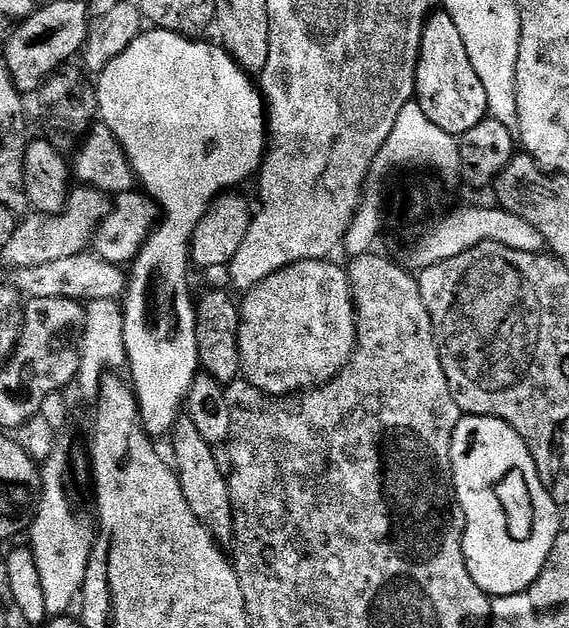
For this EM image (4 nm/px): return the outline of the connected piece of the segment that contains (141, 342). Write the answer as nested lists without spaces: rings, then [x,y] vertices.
[[[154,28],[153,30],[143,31],[142,35],[136,38],[136,42],[132,42],[132,46],[128,46],[128,50],[124,50],[124,54],[120,54],[116,58],[112,58],[112,62],[108,62],[108,66],[105,68],[105,70],[102,71],[102,73],[97,77],[96,80],[96,87],[98,90],[98,110],[100,113],[101,123],[108,130],[112,130],[112,134],[116,137],[116,139],[118,139],[119,142],[122,143],[123,148],[126,149],[126,157],[128,157],[128,159],[130,160],[130,165],[132,165],[132,167],[134,168],[134,174],[137,183],[141,185],[141,187],[144,189],[145,195],[149,196],[150,199],[153,200],[154,203],[157,204],[160,209],[160,219],[154,231],[151,232],[149,238],[146,239],[145,246],[143,246],[143,248],[140,249],[140,251],[138,251],[138,257],[136,257],[135,260],[132,261],[132,267],[129,269],[128,272],[126,294],[124,299],[121,301],[122,321],[125,323],[125,346],[127,354],[127,365],[129,372],[132,372],[132,378],[130,377],[130,380],[133,386],[133,390],[135,392],[135,396],[138,399],[138,407],[141,410],[143,427],[148,430],[155,430],[154,428],[167,428],[167,430],[172,430],[176,428],[177,424],[179,423],[181,414],[183,413],[185,402],[190,393],[191,386],[196,376],[199,375],[200,372],[200,356],[197,342],[198,305],[196,303],[195,294],[193,296],[193,294],[190,293],[190,272],[192,273],[192,261],[190,259],[190,242],[194,239],[194,231],[196,230],[196,226],[199,222],[202,221],[202,215],[206,213],[206,209],[209,208],[210,205],[213,204],[219,196],[229,193],[231,190],[237,189],[234,187],[236,187],[237,184],[244,183],[250,175],[252,175],[251,177],[253,177],[255,173],[257,173],[259,169],[261,169],[263,160],[266,159],[266,152],[268,149],[268,109],[264,103],[264,97],[260,91],[259,85],[255,83],[255,81],[253,84],[253,82],[250,81],[250,79],[252,79],[251,73],[247,71],[247,69],[243,68],[237,60],[233,60],[233,58],[230,57],[225,50],[219,48],[217,44],[213,42],[207,42],[205,39],[202,38],[191,38],[189,36],[181,36],[180,34],[172,34],[171,32],[169,32],[168,30],[164,30],[163,28]]]

